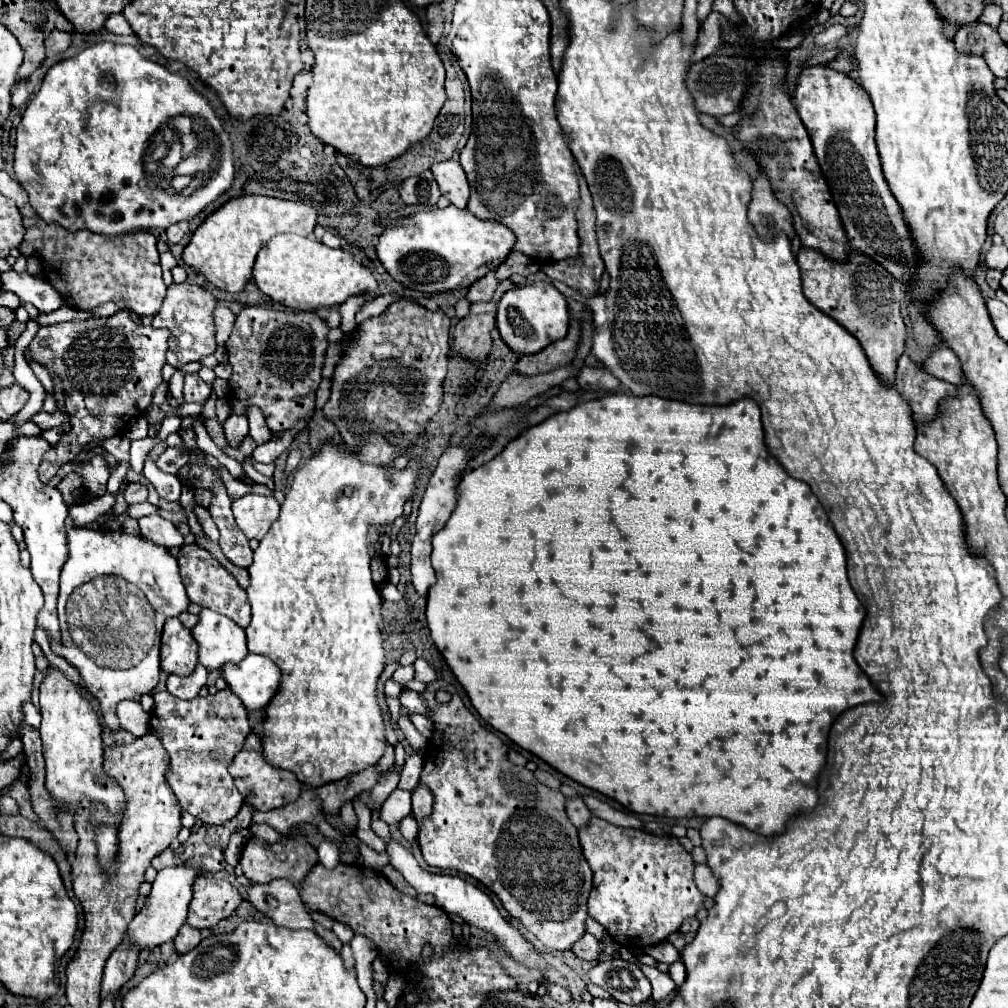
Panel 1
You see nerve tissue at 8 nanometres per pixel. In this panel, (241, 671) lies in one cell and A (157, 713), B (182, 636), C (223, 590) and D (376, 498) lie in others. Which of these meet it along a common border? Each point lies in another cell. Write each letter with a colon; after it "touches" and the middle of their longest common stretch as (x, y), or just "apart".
A: touches (239, 698)
B: apart
C: apart
D: touches (277, 668)

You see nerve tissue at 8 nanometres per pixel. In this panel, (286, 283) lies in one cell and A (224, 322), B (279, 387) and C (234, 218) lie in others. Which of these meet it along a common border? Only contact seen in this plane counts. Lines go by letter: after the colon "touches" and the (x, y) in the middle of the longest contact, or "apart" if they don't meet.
A: apart
B: touches (303, 310)
C: touches (270, 239)

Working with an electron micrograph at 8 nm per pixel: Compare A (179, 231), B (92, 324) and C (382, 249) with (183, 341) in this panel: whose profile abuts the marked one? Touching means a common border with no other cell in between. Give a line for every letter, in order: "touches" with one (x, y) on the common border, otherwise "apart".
A: apart
B: touches (168, 338)
C: apart

